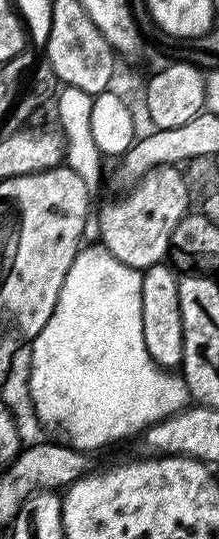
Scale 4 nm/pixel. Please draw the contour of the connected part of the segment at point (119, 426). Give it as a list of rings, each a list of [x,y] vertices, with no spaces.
[[[102,244],[95,246],[84,245],[78,256],[73,260],[69,272],[65,276],[65,284],[61,284],[61,292],[57,296],[57,304],[49,316],[49,324],[41,328],[39,335],[29,343],[31,350],[31,367],[27,370],[27,390],[31,393],[31,406],[35,409],[35,414],[47,426],[52,426],[55,430],[67,434],[65,437],[66,445],[72,446],[74,450],[84,452],[96,452],[102,446],[107,446],[110,442],[119,442],[122,438],[131,438],[147,429],[154,422],[165,420],[173,416],[178,410],[186,410],[189,405],[189,395],[187,393],[187,383],[183,381],[178,373],[170,369],[158,366],[149,356],[149,348],[145,348],[145,332],[141,324],[141,280],[143,279],[140,271],[131,266],[121,264],[104,248]]]

